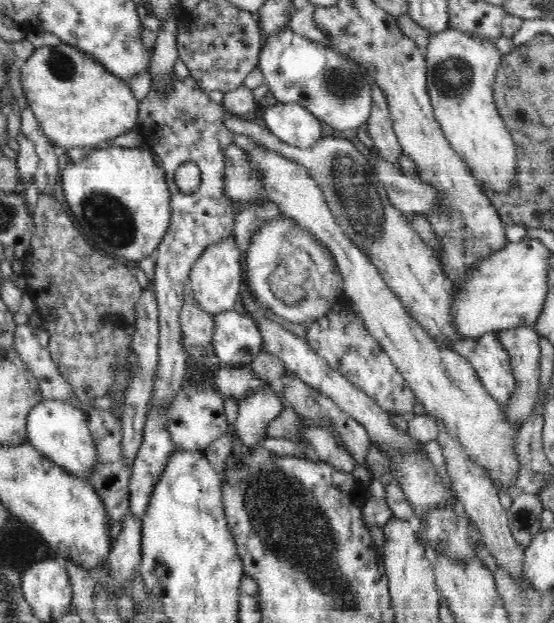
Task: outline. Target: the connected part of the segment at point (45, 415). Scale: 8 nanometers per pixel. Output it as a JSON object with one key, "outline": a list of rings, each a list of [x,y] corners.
{"outline":[[[42,400],[27,416],[27,435],[30,444],[70,474],[88,481],[97,455],[84,412],[70,403]]]}

